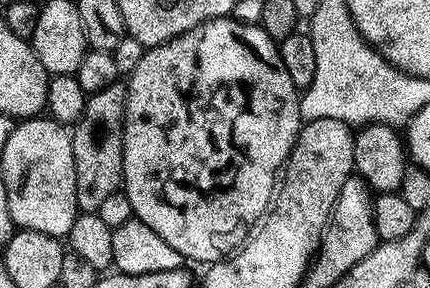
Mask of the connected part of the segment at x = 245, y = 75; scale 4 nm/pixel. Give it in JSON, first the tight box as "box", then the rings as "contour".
{"box":[122,17,304,264],"contour":[[[233,17],[214,18],[211,22],[200,24],[172,40],[159,46],[151,46],[145,56],[128,75],[126,88],[126,112],[122,116],[122,139],[124,140],[124,168],[122,184],[124,192],[134,209],[134,217],[140,219],[148,228],[154,229],[163,239],[180,252],[183,259],[213,264],[230,257],[249,239],[260,219],[269,211],[279,181],[279,171],[285,167],[286,159],[304,121],[300,112],[300,90],[292,79],[281,59],[279,43],[263,32],[261,25],[236,22]]]}

